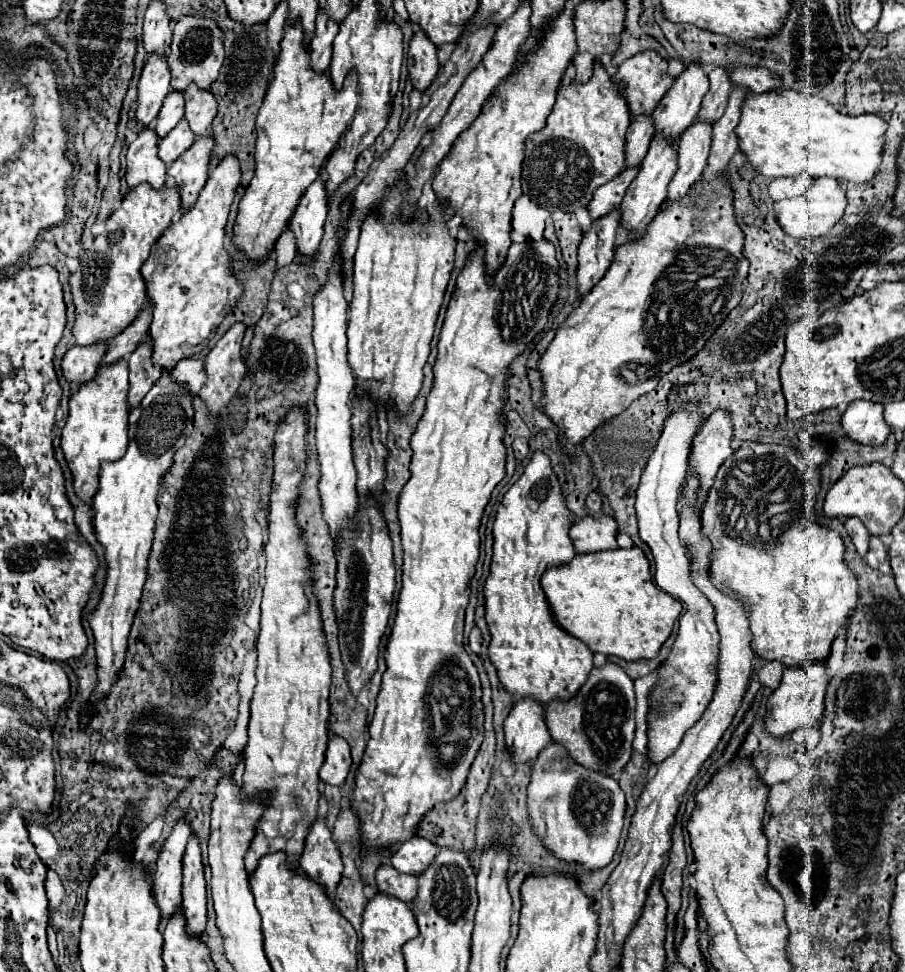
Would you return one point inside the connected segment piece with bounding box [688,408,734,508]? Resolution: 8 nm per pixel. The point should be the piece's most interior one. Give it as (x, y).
(712, 446)

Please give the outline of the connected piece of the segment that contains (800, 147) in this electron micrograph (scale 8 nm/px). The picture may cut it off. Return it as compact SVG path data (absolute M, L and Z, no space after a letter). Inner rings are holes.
M728 68L728 72L736 86L752 90L742 106L742 120L736 134L740 138L740 150L762 176L788 178L810 174L812 178L830 176L856 184L868 184L876 178L888 128L880 116L848 116L822 98L780 88L782 82L778 76L766 68Z

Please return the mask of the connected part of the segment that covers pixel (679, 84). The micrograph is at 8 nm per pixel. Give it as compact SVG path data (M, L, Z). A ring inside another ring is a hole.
M686 62L686 68L676 76L674 86L652 112L656 132L678 138L698 116L700 102L708 92L708 74L700 62Z

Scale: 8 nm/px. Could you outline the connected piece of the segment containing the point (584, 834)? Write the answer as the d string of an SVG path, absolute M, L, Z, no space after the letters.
M550 744L546 746L538 758L532 764L532 780L528 786L528 810L530 810L530 820L544 842L548 850L552 850L558 858L566 862L580 862L584 868L598 870L610 864L620 832L622 832L622 820L624 820L624 810L626 810L626 800L624 792L614 780L614 776L602 776L598 772L588 772L588 768L582 768L582 764L574 764L574 758L568 756L568 752L560 744Z

